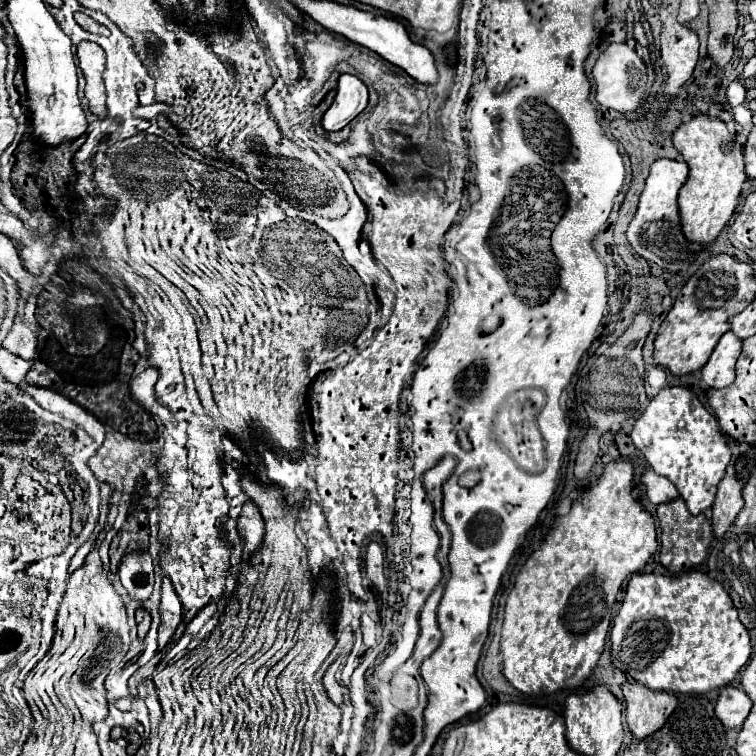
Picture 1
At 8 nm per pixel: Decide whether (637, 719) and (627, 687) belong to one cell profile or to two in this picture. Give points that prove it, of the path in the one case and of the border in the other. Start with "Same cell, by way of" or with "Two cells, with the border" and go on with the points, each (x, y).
Same cell, by way of (638, 703)

